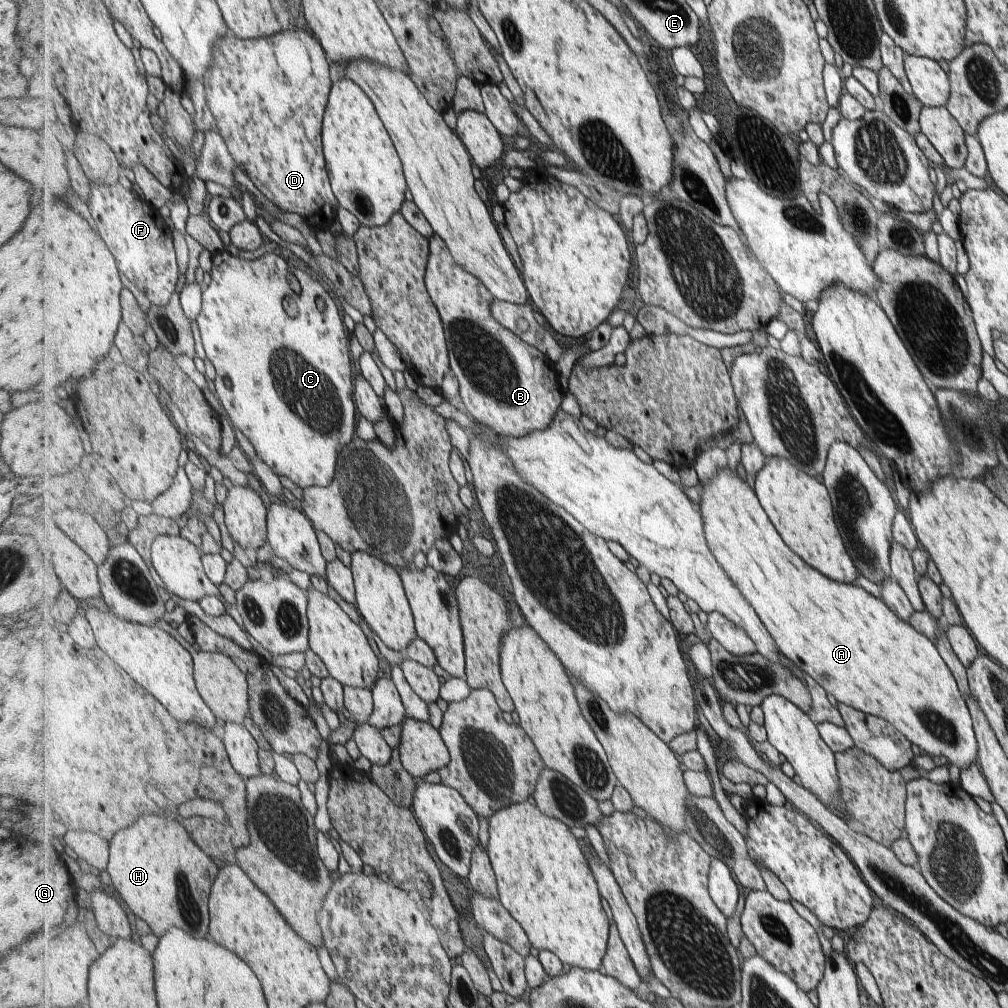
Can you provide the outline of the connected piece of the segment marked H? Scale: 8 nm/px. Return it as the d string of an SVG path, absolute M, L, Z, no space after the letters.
M143 816L133 828L117 832L111 842L108 874L112 885L130 910L152 928L159 939L173 927L189 930L197 938L210 937L210 894L220 873L221 864L197 846L189 832L175 820L165 820L161 816Z

